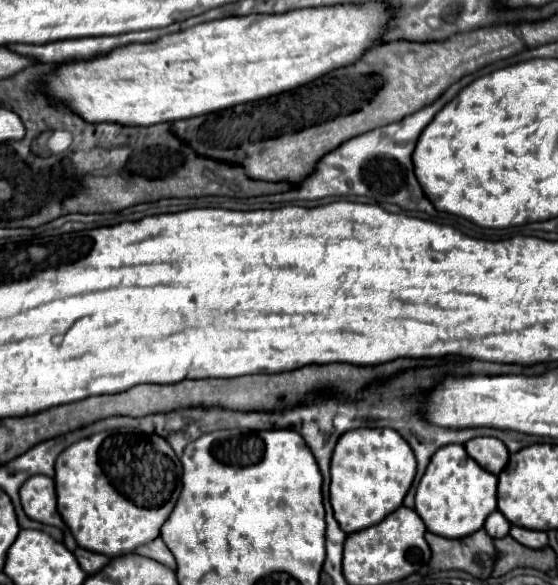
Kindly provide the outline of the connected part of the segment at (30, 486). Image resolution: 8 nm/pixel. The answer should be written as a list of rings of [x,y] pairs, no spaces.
[[[31,476],[19,490],[19,496],[21,496],[21,506],[23,506],[23,512],[31,518],[31,520],[37,520],[41,524],[51,524],[51,526],[57,526],[61,528],[65,540],[63,544],[69,548],[69,550],[75,550],[77,544],[75,544],[75,538],[71,536],[69,528],[65,526],[65,522],[61,520],[59,512],[57,512],[57,496],[55,496],[55,484],[53,484],[53,478],[49,476]]]

